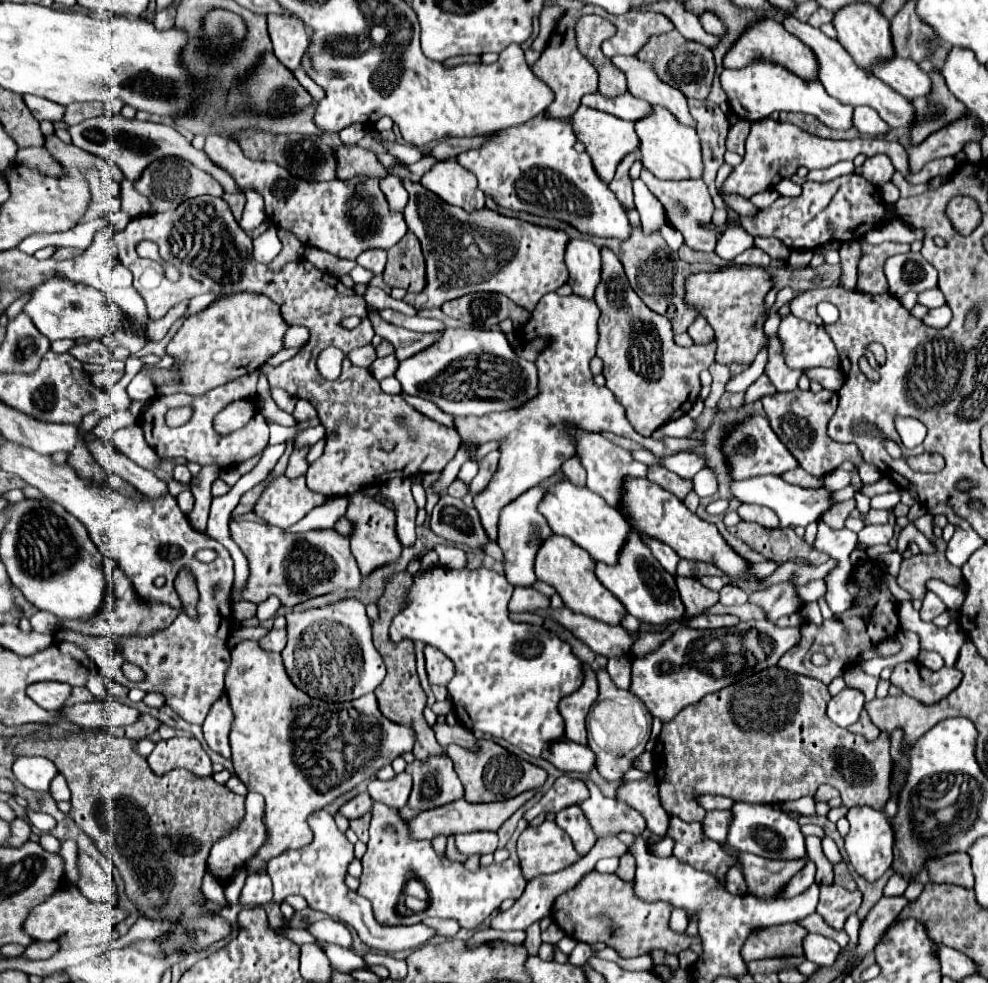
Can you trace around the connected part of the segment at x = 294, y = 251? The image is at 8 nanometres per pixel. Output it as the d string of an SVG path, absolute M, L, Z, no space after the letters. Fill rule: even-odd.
M279 229L277 231L277 235L279 235L279 239L281 239L281 243L283 243L283 249L281 249L281 253L269 263L269 267L271 267L271 271L281 271L283 269L283 265L287 265L287 263L291 263L291 261L297 261L297 259L301 259L303 257L303 251L305 251L305 245L295 237L295 235L291 235L289 231L285 231L285 229Z

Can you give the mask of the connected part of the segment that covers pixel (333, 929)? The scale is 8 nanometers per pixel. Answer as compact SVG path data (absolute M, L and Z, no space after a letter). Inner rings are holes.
M319 919L311 925L307 925L307 931L317 939L317 943L333 943L333 945L341 945L345 949L353 947L353 939L351 939L351 931L335 919Z

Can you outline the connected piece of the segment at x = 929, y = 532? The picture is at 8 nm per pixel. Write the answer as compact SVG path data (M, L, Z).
M925 513L923 517L919 517L917 527L935 545L935 553L931 553L931 555L919 553L919 555L913 555L909 559L903 559L901 571L897 577L899 587L909 591L913 595L913 599L923 599L927 579L941 579L947 585L955 585L955 587L961 585L963 583L961 569L951 565L945 557L947 543L933 535L933 515Z

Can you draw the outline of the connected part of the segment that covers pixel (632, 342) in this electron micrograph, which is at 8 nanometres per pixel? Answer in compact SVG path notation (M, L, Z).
M607 247L601 249L603 257L603 273L601 285L595 291L595 303L601 311L599 317L599 343L597 343L597 357L603 361L603 375L607 379L607 389L615 395L615 399L623 405L625 417L633 425L633 429L641 435L651 435L657 427L665 425L671 419L683 417L695 403L701 391L699 373L707 369L715 359L715 339L705 345L693 345L689 349L679 347L673 341L671 321L655 311L651 311L631 289L627 277L623 273L623 265Z

